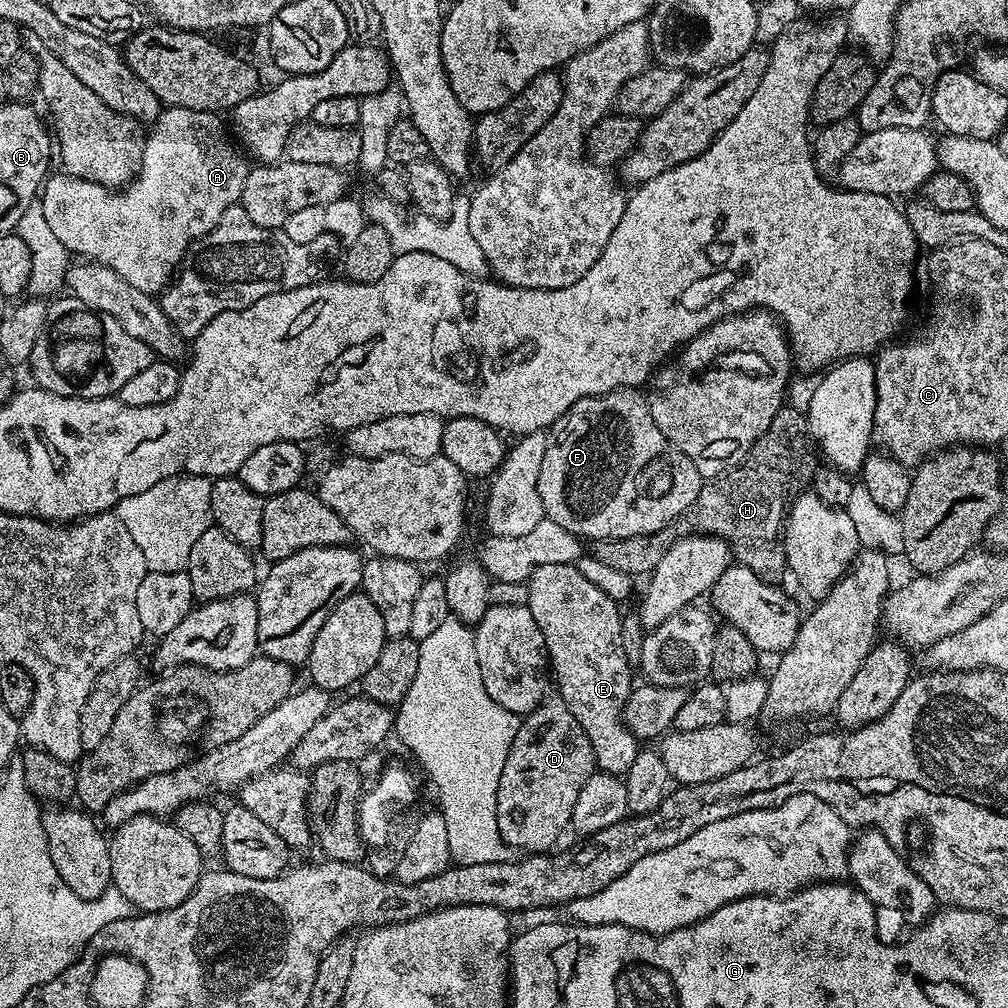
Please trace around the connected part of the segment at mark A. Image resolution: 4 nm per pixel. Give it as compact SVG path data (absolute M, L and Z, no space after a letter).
M165 107L163 111L160 113L159 119L157 119L152 125L152 133L147 133L146 139L144 140L144 153L142 154L142 158L140 159L140 172L136 176L136 179L132 181L131 184L127 185L123 190L120 191L113 191L113 189L110 188L104 188L101 184L94 184L92 182L86 182L82 178L78 178L74 174L59 174L60 176L55 176L55 174L49 175L47 179L45 179L43 185L42 185L42 191L38 197L38 203L40 205L40 209L42 210L42 214L46 214L46 223L50 226L50 230L54 230L55 236L58 238L58 242L62 242L62 246L66 246L66 250L70 254L75 254L76 252L78 255L77 257L83 258L85 261L88 262L95 262L97 264L101 264L102 266L108 266L110 270L114 270L114 274L122 274L122 278L126 278L126 282L130 282L130 286L138 286L138 290L142 290L143 292L149 293L149 294L160 294L163 293L164 289L168 287L169 284L172 283L178 269L180 266L180 261L184 258L184 252L185 250L190 247L191 244L198 238L202 238L206 234L210 234L210 230L214 230L214 226L218 226L218 218L222 218L222 214L226 214L226 210L230 206L234 206L235 204L240 203L240 195L242 194L242 186L246 182L246 178L248 177L248 173L250 171L249 165L244 165L245 157L241 155L241 153L238 151L237 145L233 143L233 141L230 139L229 133L226 131L224 133L224 128L222 125L220 125L220 119L221 117L217 115L215 112L199 112L198 110L192 110L192 109L184 109L179 107Z

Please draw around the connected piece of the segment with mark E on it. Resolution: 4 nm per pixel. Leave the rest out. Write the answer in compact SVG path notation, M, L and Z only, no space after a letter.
M575 564L538 566L538 570L534 570L531 580L527 581L527 586L527 608L530 610L530 614L533 615L538 630L542 632L542 638L545 639L547 657L550 661L550 672L553 677L556 675L556 684L560 687L557 688L558 694L562 698L562 702L566 702L566 706L570 706L570 714L574 714L574 718L578 718L578 726L582 726L582 730L586 730L586 734L594 746L594 758L596 759L597 769L602 772L608 772L611 776L623 777L630 770L630 766L634 766L634 758L638 758L642 744L641 741L637 740L635 734L624 724L624 707L634 687L634 679L632 680L634 668L628 664L626 651L622 648L622 612L616 609L619 608L617 601L612 600L606 594L602 594L602 590L598 590L598 586L594 586L594 582L589 582L586 578L582 578L582 574L576 568Z

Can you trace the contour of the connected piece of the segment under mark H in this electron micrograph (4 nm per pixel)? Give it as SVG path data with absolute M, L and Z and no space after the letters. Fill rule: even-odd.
M789 406L782 407L778 414L774 414L774 422L766 426L766 434L762 434L754 442L754 446L746 454L746 458L731 472L724 473L719 478L712 478L701 487L698 498L676 520L672 520L662 530L655 531L652 535L635 535L634 538L599 540L592 548L592 554L606 566L614 567L624 574L630 574L633 578L651 575L665 557L671 544L686 536L717 536L731 548L731 555L735 563L743 568L754 570L761 580L769 582L779 581L779 576L786 572L784 559L784 545L782 533L786 527L786 517L789 511L790 501L801 490L807 489L812 483L812 475L815 474L818 461L818 448L814 443L811 430L808 428L808 418L803 412Z

